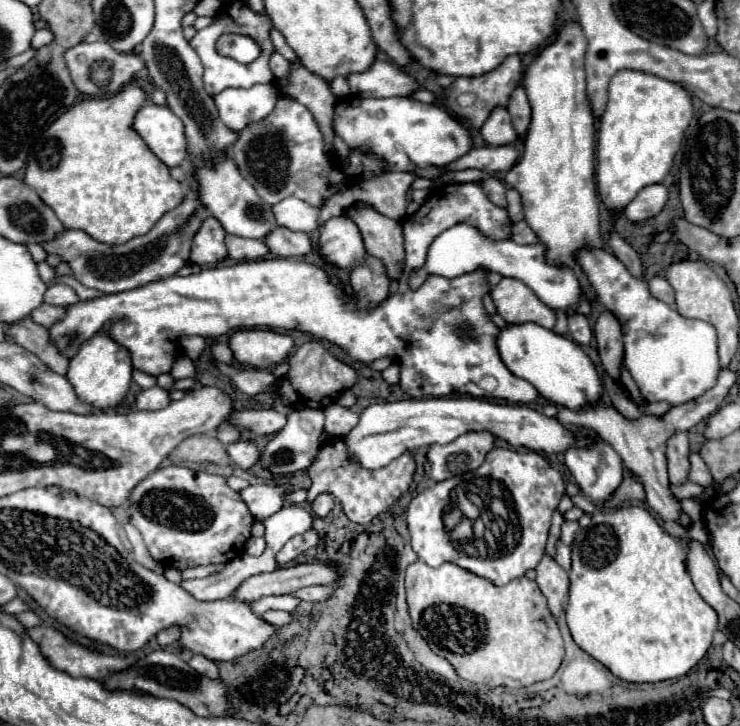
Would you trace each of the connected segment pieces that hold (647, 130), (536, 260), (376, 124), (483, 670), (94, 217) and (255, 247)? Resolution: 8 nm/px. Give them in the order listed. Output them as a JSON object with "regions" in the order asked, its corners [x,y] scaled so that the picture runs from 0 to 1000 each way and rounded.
{"regions":[[[[836,98],[823,114],[823,139],[818,156],[809,164],[807,180],[807,263],[820,291],[842,291],[853,274],[874,255],[893,252],[909,227],[909,216],[920,202],[920,191],[936,161],[936,145],[931,128],[907,112],[880,106],[864,98]]],[[[618,307],[618,310],[607,313],[604,318],[599,318],[593,326],[588,326],[588,332],[580,340],[574,368],[555,376],[555,395],[564,398],[572,390],[572,384],[582,376],[612,384],[612,382],[653,371],[653,373],[664,373],[664,376],[674,376],[680,382],[707,387],[745,426],[774,428],[780,423],[782,412],[788,409],[788,401],[785,401],[785,393],[782,393],[777,373],[766,371],[766,368],[739,365],[736,362],[736,343],[731,335],[701,337],[701,335],[693,335],[693,332],[685,335],[685,332],[688,329],[677,329],[677,332],[664,329],[634,307]]],[[[555,134],[526,136],[458,136],[450,178],[474,205],[501,205],[523,222],[523,236],[558,236],[558,230],[599,230],[636,205],[631,178],[591,145],[566,142]]],[[[564,773],[550,781],[547,814],[558,866],[580,886],[582,897],[604,908],[615,927],[628,938],[658,946],[715,946],[726,938],[747,933],[761,910],[761,880],[750,850],[745,850],[739,825],[734,817],[728,817],[723,800],[712,795],[701,795],[680,809],[669,809],[661,800],[653,800],[653,795],[642,795],[618,778],[599,775],[596,781],[585,784],[577,775]]],[[[172,117],[147,136],[118,136],[85,156],[58,189],[55,202],[36,225],[34,252],[74,291],[88,315],[109,315],[120,326],[145,337],[164,337],[199,321],[226,291],[245,282],[245,252],[228,241],[228,230],[218,225],[196,194],[177,178],[180,161],[196,142],[196,128],[185,117]]],[[[307,324],[304,326],[307,348],[318,360],[336,360],[336,357],[350,357],[364,348],[364,343],[355,337],[353,329],[328,329],[320,324]]]]}

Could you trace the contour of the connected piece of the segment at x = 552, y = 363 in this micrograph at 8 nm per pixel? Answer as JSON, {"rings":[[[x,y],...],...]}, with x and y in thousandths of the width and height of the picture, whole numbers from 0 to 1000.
{"rings":[[[699,445],[682,448],[674,456],[669,472],[685,508],[699,519],[723,530],[723,536],[745,555],[769,563],[785,563],[812,550],[815,530],[804,503],[782,481],[782,475],[766,467],[764,461],[753,461],[745,453],[736,453],[726,445]]]}

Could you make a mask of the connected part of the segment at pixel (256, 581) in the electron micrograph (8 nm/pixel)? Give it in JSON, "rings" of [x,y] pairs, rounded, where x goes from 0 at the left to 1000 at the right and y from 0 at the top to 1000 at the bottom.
{"rings":[[[442,775],[420,778],[396,778],[372,784],[366,789],[353,789],[334,795],[320,811],[318,825],[328,831],[345,831],[358,820],[388,820],[415,806],[445,806],[455,800],[455,784]]]}

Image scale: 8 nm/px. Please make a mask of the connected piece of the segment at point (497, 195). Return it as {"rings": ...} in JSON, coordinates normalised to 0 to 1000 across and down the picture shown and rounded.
{"rings":[[[658,244],[658,247],[650,247],[650,258],[658,266],[658,271],[664,271],[664,277],[669,282],[674,282],[674,285],[682,285],[685,282],[680,249],[674,249],[672,244]]]}

